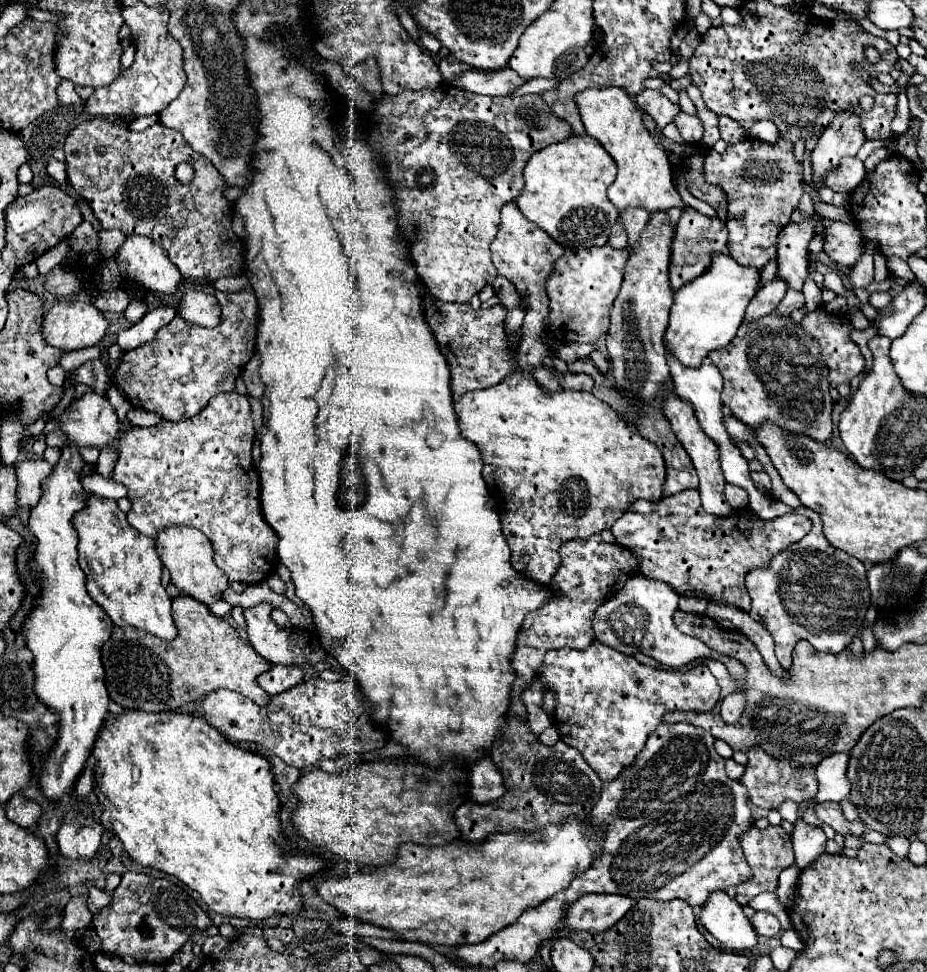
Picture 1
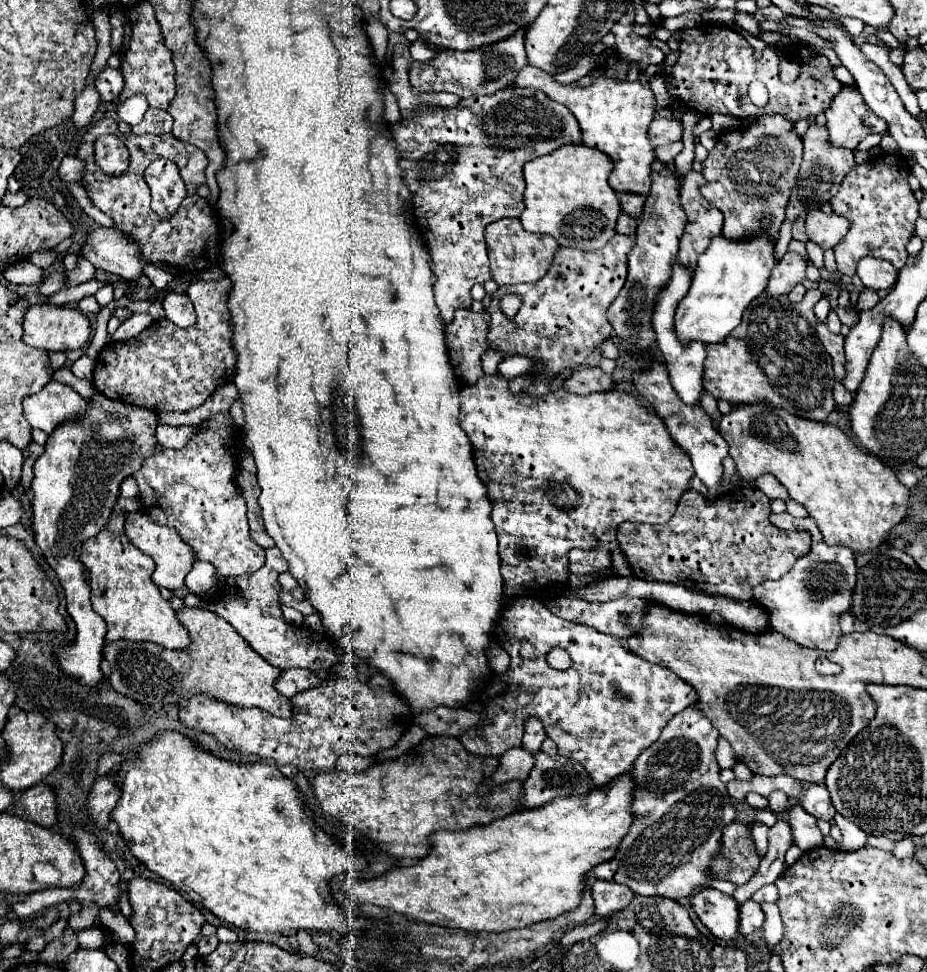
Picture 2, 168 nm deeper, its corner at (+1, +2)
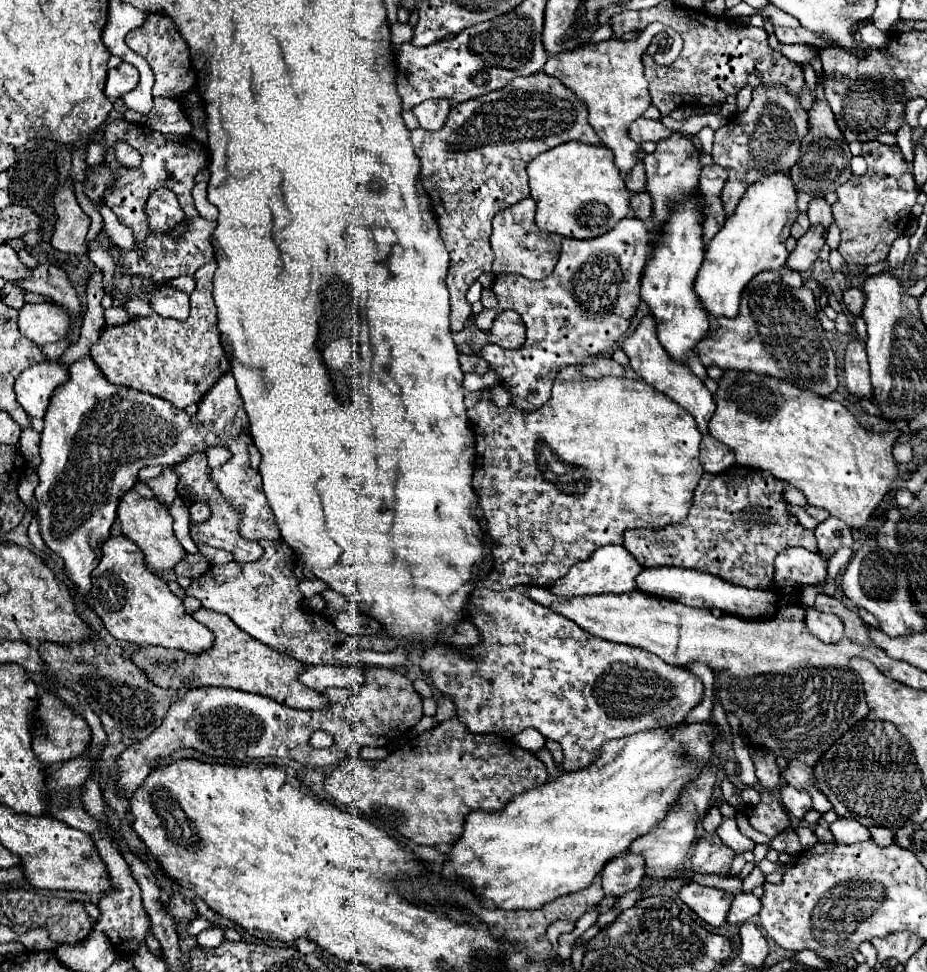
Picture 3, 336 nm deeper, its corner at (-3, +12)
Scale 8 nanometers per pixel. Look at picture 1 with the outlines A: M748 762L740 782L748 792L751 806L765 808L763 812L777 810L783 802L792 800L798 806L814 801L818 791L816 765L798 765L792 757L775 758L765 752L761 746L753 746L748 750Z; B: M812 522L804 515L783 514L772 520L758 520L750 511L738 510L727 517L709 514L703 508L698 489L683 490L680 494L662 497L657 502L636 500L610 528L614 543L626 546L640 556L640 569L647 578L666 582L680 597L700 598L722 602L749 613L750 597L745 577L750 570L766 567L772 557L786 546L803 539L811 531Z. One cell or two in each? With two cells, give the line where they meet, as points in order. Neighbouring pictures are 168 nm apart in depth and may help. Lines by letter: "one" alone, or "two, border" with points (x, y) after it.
A: one
B: one

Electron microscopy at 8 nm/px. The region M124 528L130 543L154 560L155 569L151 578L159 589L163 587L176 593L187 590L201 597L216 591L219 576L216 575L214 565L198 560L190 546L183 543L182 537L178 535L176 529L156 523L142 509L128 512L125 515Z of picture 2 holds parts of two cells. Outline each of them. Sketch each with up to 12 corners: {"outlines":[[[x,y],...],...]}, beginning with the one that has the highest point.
{"outlines":[[[142,509],[125,515],[130,543],[154,560],[154,584],[176,593],[197,558],[177,530]],[[198,559],[184,579],[186,590],[201,597],[216,591],[214,565]]]}

